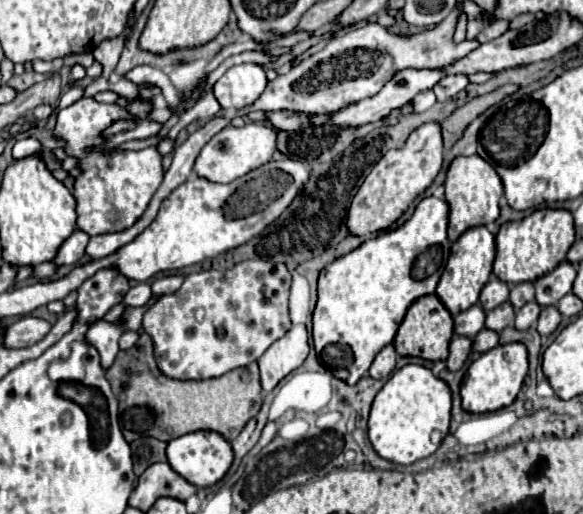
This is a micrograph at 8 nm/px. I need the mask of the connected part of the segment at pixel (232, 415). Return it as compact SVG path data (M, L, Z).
M142 333L138 343L116 355L114 365L106 371L106 379L120 403L120 421L124 429L140 431L142 435L170 441L192 431L218 431L228 441L238 437L244 425L258 413L262 405L262 389L258 363L242 369L232 369L222 377L206 381L178 381L160 373L154 361L154 345L148 333Z

